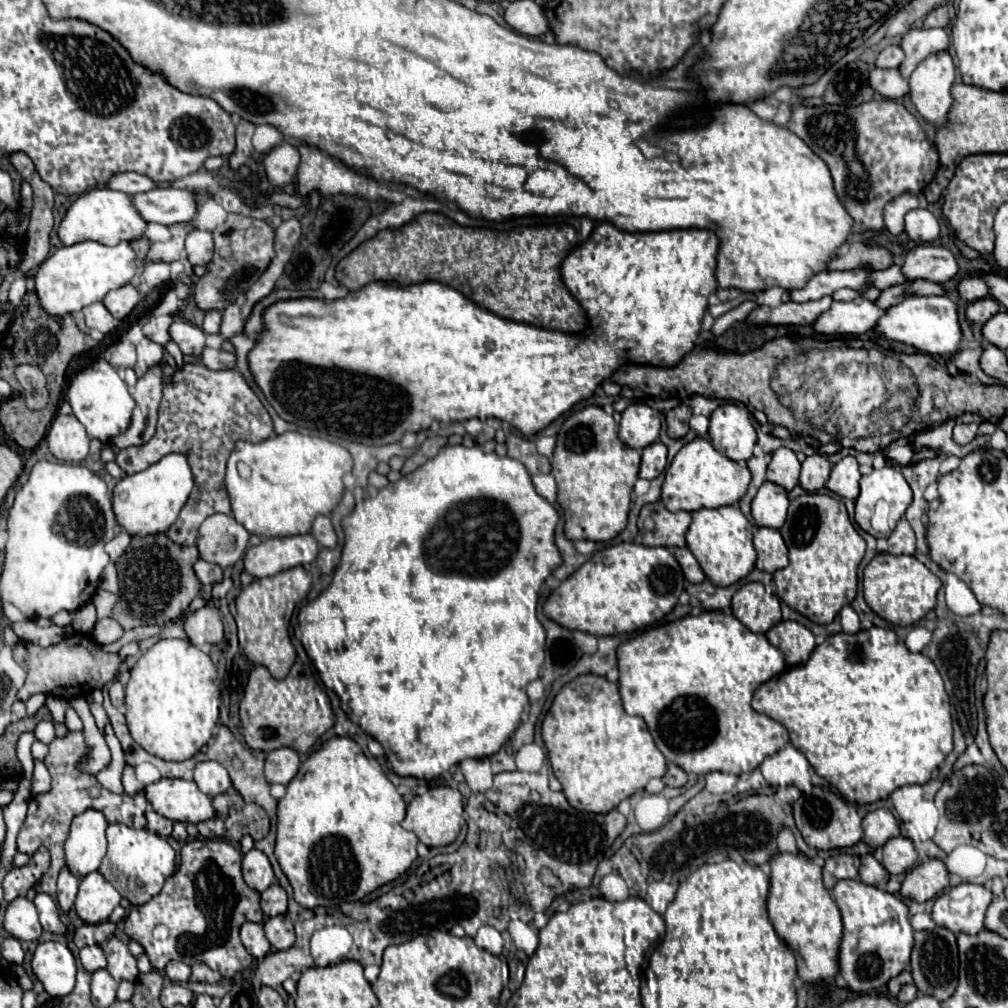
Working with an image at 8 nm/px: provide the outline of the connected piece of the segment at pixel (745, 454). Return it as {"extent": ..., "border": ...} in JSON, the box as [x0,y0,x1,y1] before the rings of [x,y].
{"extent":[710,403,756,461],"border":[[[724,403],[710,415],[710,443],[732,461],[748,461],[756,443],[750,413],[734,403]]]}

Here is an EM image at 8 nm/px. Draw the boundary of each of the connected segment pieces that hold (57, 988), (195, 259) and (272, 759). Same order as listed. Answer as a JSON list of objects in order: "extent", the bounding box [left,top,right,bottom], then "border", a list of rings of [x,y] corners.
[{"extent":[32,941,76,997],"border":[[[44,941],[36,947],[32,971],[52,997],[64,997],[74,989],[76,961],[70,949],[58,941]]]},{"extent":[186,229,214,265],"border":[[[192,229],[186,237],[186,255],[192,265],[206,265],[210,263],[214,253],[214,239],[210,231]]]},{"extent":[266,747,300,785],"border":[[[288,747],[274,749],[266,757],[266,779],[268,783],[288,785],[292,777],[298,773],[298,767],[300,767],[300,757],[294,749]]]}]

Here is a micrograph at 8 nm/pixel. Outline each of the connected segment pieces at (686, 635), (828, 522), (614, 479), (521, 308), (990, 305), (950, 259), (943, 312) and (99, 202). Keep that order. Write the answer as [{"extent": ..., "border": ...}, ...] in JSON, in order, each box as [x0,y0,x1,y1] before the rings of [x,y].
[{"extent":[616,611,788,773],"border":[[[702,611],[700,615],[686,615],[672,623],[652,627],[624,641],[616,649],[616,657],[624,711],[642,717],[666,761],[682,767],[686,773],[750,773],[766,757],[774,755],[788,743],[788,731],[784,725],[754,711],[750,705],[756,687],[786,669],[784,655],[766,639],[766,635],[752,633],[734,615]]]},{"extent":[772,493,866,623],"border":[[[804,493],[790,501],[780,535],[790,551],[790,563],[772,575],[778,597],[812,623],[832,623],[838,611],[856,597],[856,573],[866,551],[866,543],[850,523],[844,503],[830,495]]]},{"extent":[552,407,640,541],"border":[[[602,407],[574,411],[556,437],[552,475],[558,483],[558,505],[564,513],[564,533],[570,541],[610,541],[628,519],[632,487],[638,479],[640,453],[618,439],[618,425]]]},{"extent":[336,213,588,333],"border":[[[422,213],[404,227],[380,231],[356,247],[336,265],[336,279],[350,291],[370,281],[398,285],[438,281],[454,287],[498,317],[550,331],[582,333],[588,327],[586,311],[574,299],[564,299],[566,289],[560,277],[560,265],[574,249],[570,241],[574,237],[578,237],[574,229],[566,233],[554,225],[494,233],[480,227],[462,227],[442,213]]]},{"extent":[966,297,1000,323],"border":[[[984,297],[978,301],[972,301],[966,309],[966,315],[972,323],[986,323],[990,317],[994,317],[1000,311],[1000,305],[994,297]]]},{"extent":[902,244,958,283],"border":[[[920,244],[908,251],[902,269],[908,273],[910,281],[928,279],[934,283],[946,283],[958,275],[958,263],[952,251],[932,244]]]},{"extent":[876,295,962,355],"border":[[[946,295],[932,297],[908,297],[900,305],[894,305],[880,319],[876,331],[892,341],[900,341],[930,355],[954,355],[962,341],[962,329],[958,321],[958,305]]]},{"extent":[58,189,146,245],"border":[[[92,189],[82,193],[66,211],[58,225],[58,239],[62,245],[74,245],[80,241],[98,241],[102,245],[118,245],[120,241],[134,241],[146,231],[146,221],[136,213],[130,195],[114,189]]]}]

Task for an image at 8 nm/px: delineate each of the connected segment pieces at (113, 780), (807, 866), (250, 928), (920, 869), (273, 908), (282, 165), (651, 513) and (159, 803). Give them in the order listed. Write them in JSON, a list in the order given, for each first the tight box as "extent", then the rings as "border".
[{"extent":[96,723,124,793],"border":[[[110,723],[106,725],[106,743],[112,751],[112,763],[110,767],[106,767],[104,771],[100,771],[96,775],[96,779],[100,781],[100,785],[112,793],[122,793],[122,769],[124,769],[124,753],[120,749],[120,741],[116,739],[116,735],[112,733]]]},{"extent":[768,853,842,983],"border":[[[778,853],[770,859],[768,917],[780,939],[794,951],[798,975],[804,983],[838,975],[838,949],[842,939],[840,911],[822,883],[822,869],[802,853]]]},{"extent":[240,921,270,961],"border":[[[250,921],[244,923],[240,927],[240,939],[242,939],[242,945],[248,949],[248,953],[252,953],[258,961],[270,951],[270,941],[266,939],[260,923],[250,923]]]},{"extent":[900,859,948,901],"border":[[[928,859],[906,873],[900,895],[912,901],[928,901],[948,889],[948,871],[940,859]]]},{"extent":[262,883,286,917],"border":[[[272,883],[264,893],[262,893],[262,911],[266,917],[276,917],[276,915],[284,915],[286,913],[286,891],[278,885],[278,883]]]},{"extent":[264,143,300,187],"border":[[[284,143],[274,147],[266,157],[264,157],[264,169],[270,185],[274,187],[286,187],[292,183],[296,169],[300,163],[300,153],[294,145]]]},{"extent":[638,501,692,547],"border":[[[662,501],[648,503],[638,515],[638,535],[648,547],[686,547],[684,535],[690,521],[692,517],[686,511],[670,513]]]},{"extent":[144,779,212,823],"border":[[[160,779],[144,787],[152,809],[170,821],[200,823],[212,817],[212,799],[198,789],[194,781]]]}]

